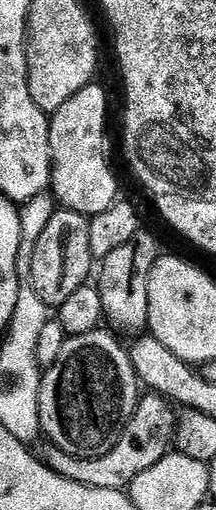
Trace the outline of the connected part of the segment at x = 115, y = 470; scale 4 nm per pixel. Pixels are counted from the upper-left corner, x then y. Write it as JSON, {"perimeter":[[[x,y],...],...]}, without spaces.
{"perimeter":[[[142,395],[137,405],[137,413],[134,414],[133,421],[125,427],[125,434],[115,446],[115,450],[111,450],[103,458],[79,458],[49,446],[43,453],[45,464],[49,468],[54,468],[63,478],[79,482],[83,486],[99,490],[128,489],[129,485],[135,482],[135,478],[143,474],[143,470],[151,470],[155,462],[169,455],[175,440],[175,412],[172,410],[174,411],[170,401],[164,396]]]}

